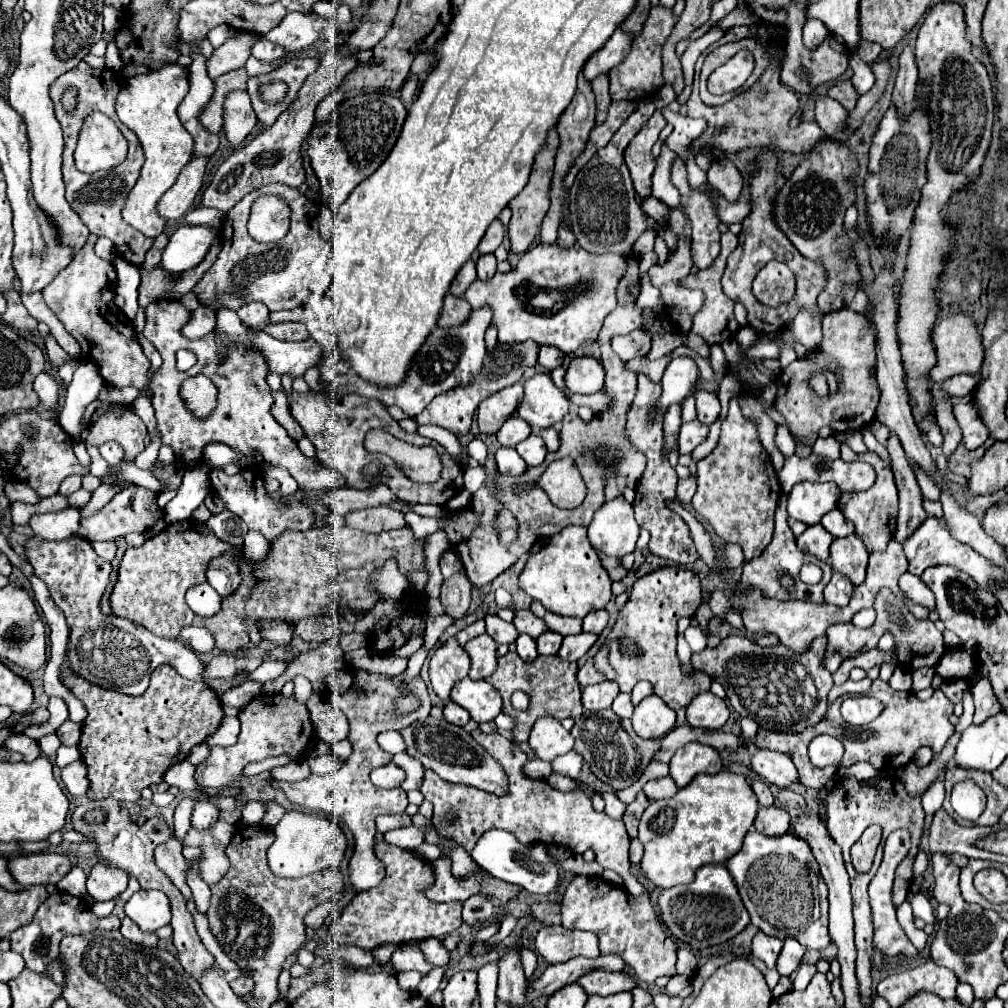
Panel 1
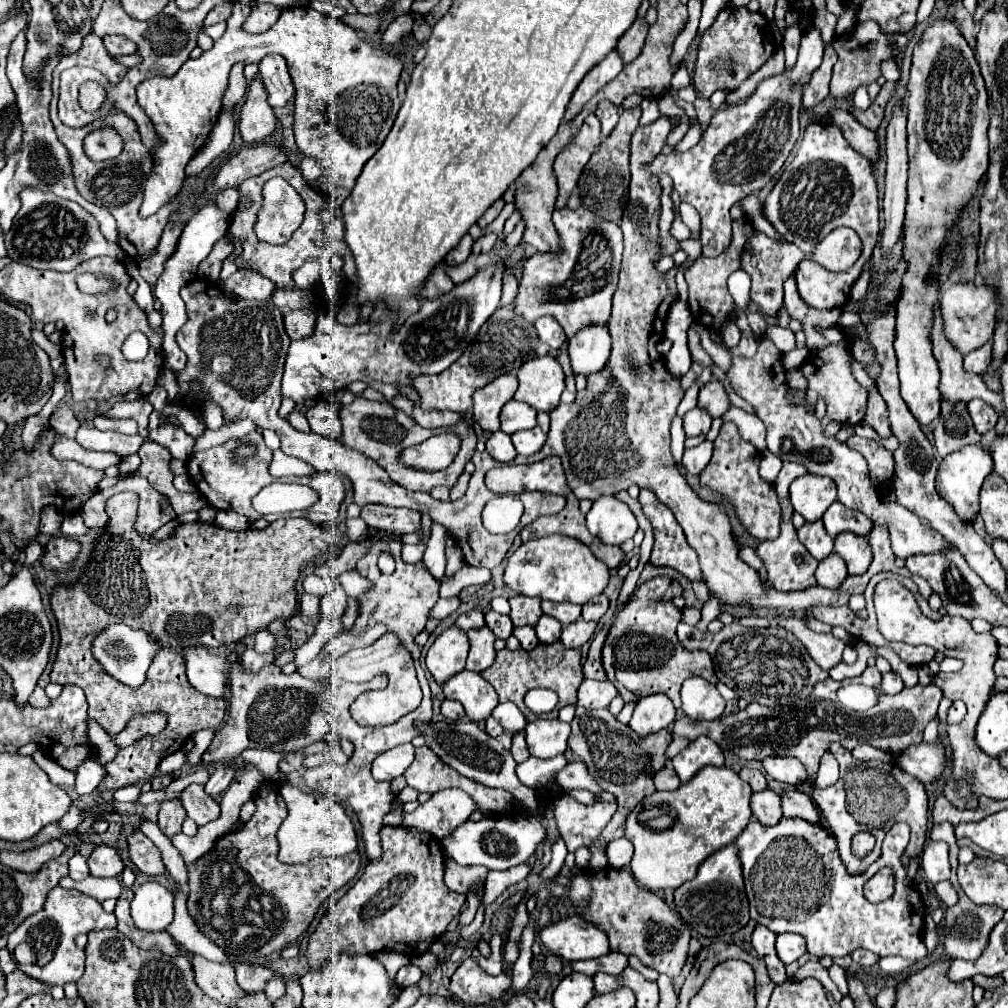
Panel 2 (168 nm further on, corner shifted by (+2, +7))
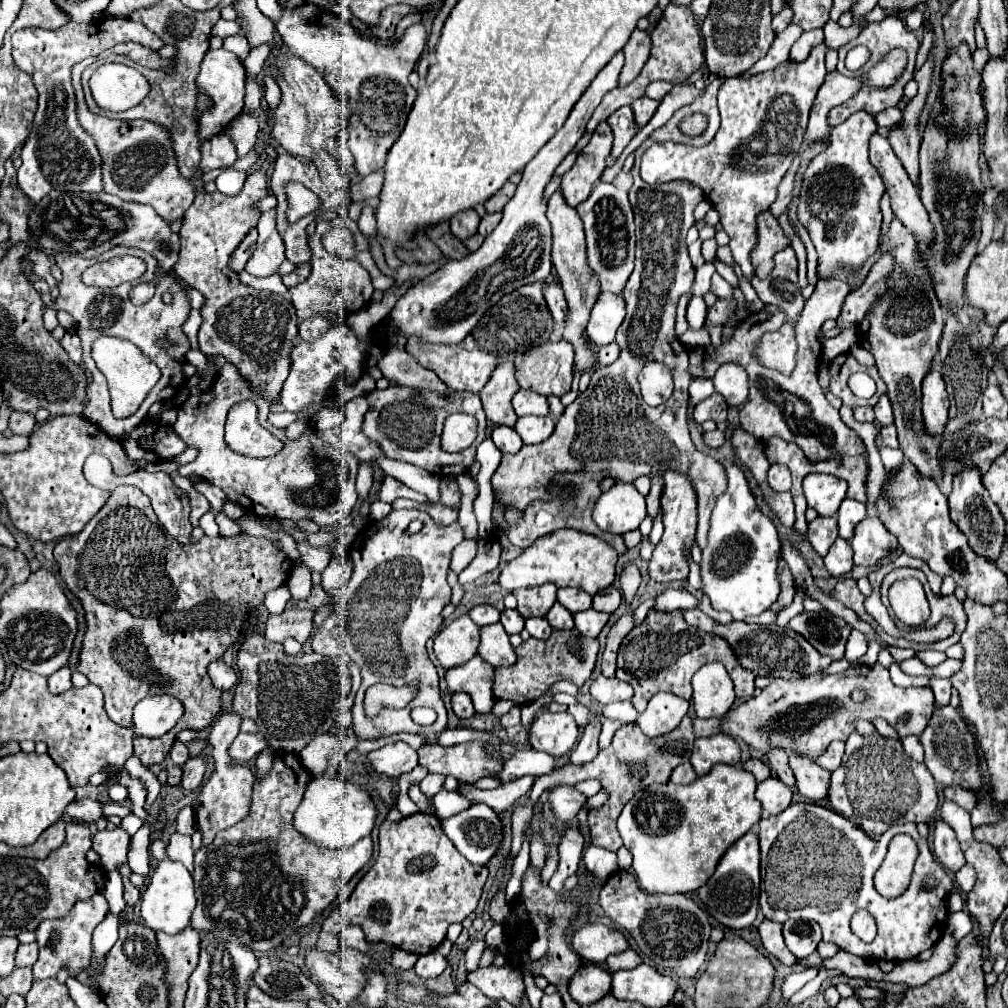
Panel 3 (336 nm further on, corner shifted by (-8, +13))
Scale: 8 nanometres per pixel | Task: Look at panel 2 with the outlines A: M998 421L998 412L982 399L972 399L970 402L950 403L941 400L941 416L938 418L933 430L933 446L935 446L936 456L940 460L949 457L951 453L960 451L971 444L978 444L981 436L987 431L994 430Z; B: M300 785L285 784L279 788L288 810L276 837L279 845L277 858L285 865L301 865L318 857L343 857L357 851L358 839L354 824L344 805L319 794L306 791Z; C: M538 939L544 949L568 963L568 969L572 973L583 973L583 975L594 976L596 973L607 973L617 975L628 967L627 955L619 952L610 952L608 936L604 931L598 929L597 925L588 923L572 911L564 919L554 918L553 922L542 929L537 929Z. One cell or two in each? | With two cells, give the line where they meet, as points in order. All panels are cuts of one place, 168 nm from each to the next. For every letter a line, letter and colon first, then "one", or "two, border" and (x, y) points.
A: two, border (966, 403), (966, 410), (972, 426), (981, 435)
B: one
C: two, border (609, 952), (592, 959), (578, 959), (567, 962)

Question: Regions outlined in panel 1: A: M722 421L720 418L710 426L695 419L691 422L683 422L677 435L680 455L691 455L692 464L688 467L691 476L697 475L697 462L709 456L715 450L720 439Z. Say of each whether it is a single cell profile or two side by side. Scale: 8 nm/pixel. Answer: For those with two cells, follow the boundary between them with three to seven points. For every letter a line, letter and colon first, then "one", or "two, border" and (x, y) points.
A: two, border (708, 426), (706, 438), (691, 454)

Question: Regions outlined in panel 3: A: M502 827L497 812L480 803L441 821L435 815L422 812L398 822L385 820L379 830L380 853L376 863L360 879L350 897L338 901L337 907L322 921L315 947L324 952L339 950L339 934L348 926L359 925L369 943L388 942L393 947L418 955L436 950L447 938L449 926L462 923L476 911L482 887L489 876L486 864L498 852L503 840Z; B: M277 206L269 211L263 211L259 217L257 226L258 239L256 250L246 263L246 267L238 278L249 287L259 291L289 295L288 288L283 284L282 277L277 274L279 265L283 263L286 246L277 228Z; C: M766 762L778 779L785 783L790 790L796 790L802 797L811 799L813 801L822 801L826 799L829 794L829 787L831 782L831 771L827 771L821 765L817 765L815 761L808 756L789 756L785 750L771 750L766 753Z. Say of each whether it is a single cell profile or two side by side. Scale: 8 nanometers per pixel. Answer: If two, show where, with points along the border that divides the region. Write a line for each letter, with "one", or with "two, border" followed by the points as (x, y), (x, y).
A: two, border (440, 821), (441, 831), (453, 846), (474, 864), (483, 864), (485, 866)
B: two, border (244, 269), (252, 275), (260, 277), (276, 273)
C: two, border (789, 756), (788, 766), (794, 778), (795, 789)

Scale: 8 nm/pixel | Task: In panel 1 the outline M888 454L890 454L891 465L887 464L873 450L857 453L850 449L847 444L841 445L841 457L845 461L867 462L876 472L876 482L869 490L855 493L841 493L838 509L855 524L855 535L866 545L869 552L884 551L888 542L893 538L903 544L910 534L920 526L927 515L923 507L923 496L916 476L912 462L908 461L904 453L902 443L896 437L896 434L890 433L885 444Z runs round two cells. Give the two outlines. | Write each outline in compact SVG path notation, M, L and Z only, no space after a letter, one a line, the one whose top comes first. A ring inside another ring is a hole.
M890 433L885 444L888 454L890 454L891 470L895 479L898 491L899 511L897 516L897 526L894 530L894 538L903 544L910 534L920 526L927 515L923 507L923 496L912 462L908 461L904 453L902 443L896 434Z
M847 444L841 445L841 457L845 461L867 462L876 472L876 482L869 490L855 493L841 493L838 509L855 524L855 535L866 545L869 552L884 551L888 542L894 538L894 530L897 526L897 516L899 511L898 491L895 479L891 470L891 465L887 464L873 450L857 453L850 449Z

